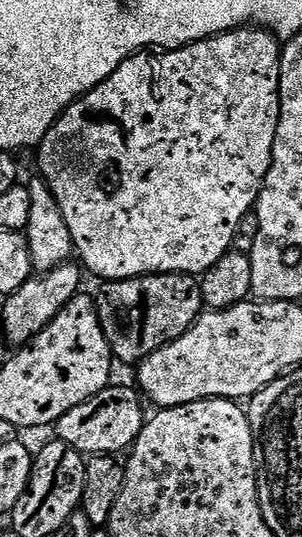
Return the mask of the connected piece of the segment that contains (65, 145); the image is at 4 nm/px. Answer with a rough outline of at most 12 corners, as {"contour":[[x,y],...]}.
{"contour":[[280,40],[133,54],[39,143],[103,281],[199,277],[271,168]]}

